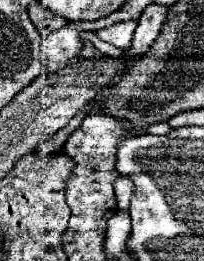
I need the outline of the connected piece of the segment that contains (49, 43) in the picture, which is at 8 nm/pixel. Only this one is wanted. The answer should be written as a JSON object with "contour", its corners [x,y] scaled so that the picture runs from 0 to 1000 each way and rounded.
{"contour":[[[529,61],[471,84],[343,84],[314,107],[235,130],[216,146],[216,207],[245,238],[324,245],[333,230],[363,230],[392,192],[402,192],[402,153],[392,153],[392,115],[490,115],[529,100],[539,77]]]}

